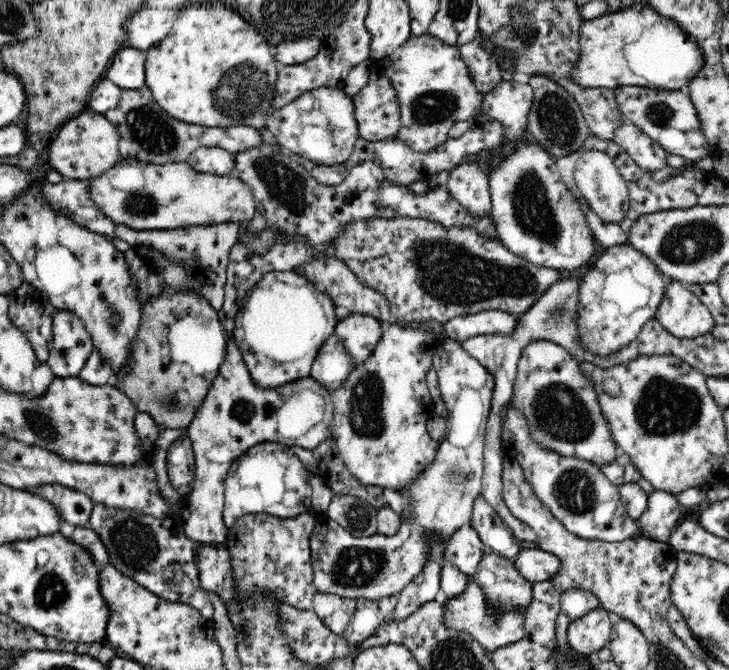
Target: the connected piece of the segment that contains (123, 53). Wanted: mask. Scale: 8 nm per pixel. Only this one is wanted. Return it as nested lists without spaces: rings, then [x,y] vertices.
[[[124,46],[107,67],[106,78],[126,90],[136,90],[145,84],[146,52]]]

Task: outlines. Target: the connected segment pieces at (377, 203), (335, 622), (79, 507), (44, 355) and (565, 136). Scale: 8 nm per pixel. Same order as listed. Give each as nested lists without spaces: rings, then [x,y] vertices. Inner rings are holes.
[[[264,126],[258,129],[260,133],[260,144],[240,150],[233,154],[233,174],[243,180],[252,189],[256,201],[256,214],[251,221],[243,224],[237,242],[232,246],[227,266],[227,280],[224,286],[224,302],[221,310],[218,311],[220,323],[226,331],[227,338],[233,338],[235,319],[241,309],[245,306],[246,296],[249,291],[262,279],[265,273],[273,271],[297,271],[302,265],[308,264],[309,260],[318,260],[333,256],[336,248],[336,239],[356,221],[370,220],[373,218],[393,219],[398,217],[423,218],[430,222],[440,223],[440,227],[446,229],[452,227],[472,227],[484,238],[494,239],[500,242],[497,235],[496,225],[490,216],[472,216],[449,192],[445,186],[438,186],[437,189],[428,190],[422,195],[414,194],[408,185],[401,185],[388,180],[382,172],[380,165],[372,161],[364,161],[354,165],[348,176],[336,186],[328,186],[319,183],[289,152],[280,145],[274,135]],[[264,231],[272,231],[275,244],[269,248],[264,255],[256,255],[252,248],[246,245],[244,237],[257,237]]]
[[[318,592],[314,595],[313,611],[320,617],[322,624],[340,636],[343,636],[348,628],[354,608],[356,608],[354,599]]]
[[[58,483],[40,485],[30,492],[48,499],[68,524],[75,527],[88,525],[95,502],[87,494]]]
[[[23,283],[10,295],[8,315],[15,327],[26,335],[38,361],[46,363],[53,341],[53,318],[58,310],[29,283]]]
[[[544,74],[530,76],[528,82],[534,89],[534,100],[528,112],[527,134],[555,158],[562,158],[576,152],[590,136],[583,111],[576,99],[557,82]]]

